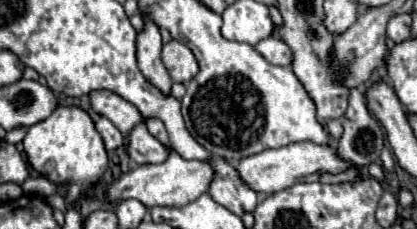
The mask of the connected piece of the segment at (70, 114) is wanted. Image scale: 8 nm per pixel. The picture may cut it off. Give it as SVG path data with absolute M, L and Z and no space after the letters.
M58 106L46 120L28 128L24 138L24 152L30 166L56 184L66 184L66 200L74 202L84 194L90 194L92 184L108 168L108 156L104 140L94 128L92 118L80 106Z

